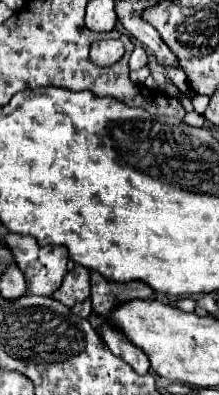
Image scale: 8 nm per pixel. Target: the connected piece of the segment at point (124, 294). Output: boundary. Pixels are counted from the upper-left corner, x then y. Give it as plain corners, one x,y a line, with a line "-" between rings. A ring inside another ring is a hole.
92,272
90,284
92,284
92,310
96,314
108,314
110,308
114,308
114,304
118,302
126,302
134,298
150,298
154,294
154,290
142,284
140,280
112,282
98,272

